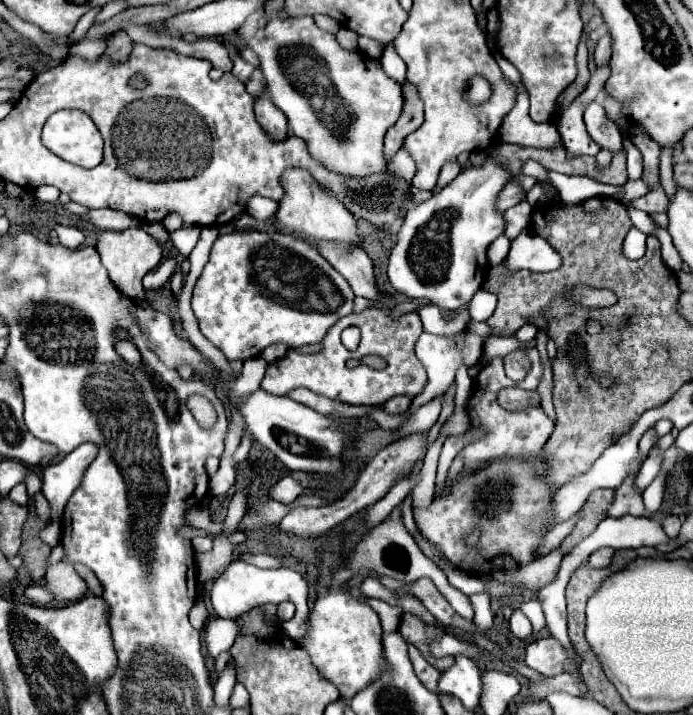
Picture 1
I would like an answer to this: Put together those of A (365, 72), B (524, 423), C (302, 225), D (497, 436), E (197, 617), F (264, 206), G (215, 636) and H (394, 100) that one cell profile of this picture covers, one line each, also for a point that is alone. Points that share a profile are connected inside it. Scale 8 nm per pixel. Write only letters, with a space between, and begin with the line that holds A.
A H
B D
C
E
F
G

